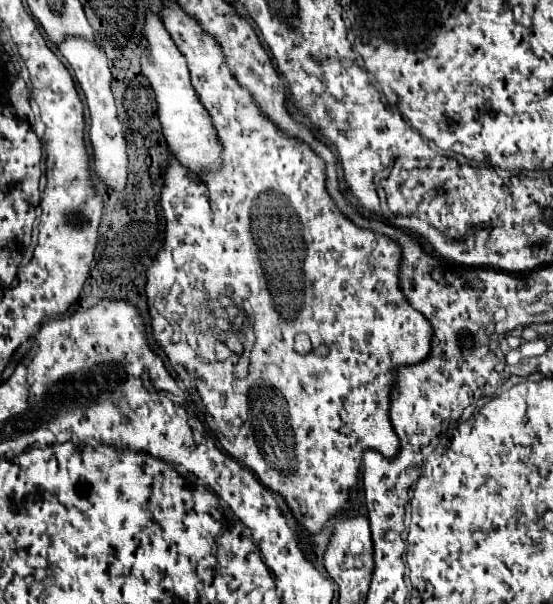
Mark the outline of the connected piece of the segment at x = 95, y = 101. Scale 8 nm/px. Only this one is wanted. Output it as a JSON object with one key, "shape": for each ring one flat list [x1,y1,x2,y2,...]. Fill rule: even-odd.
{"shape":[[67,38,59,46,61,54,67,58,71,64,75,78,85,94,85,102,91,114,91,130,89,130,89,142,93,148,93,162,95,162,95,176,97,180,107,188,117,194,123,194,127,188,127,166,129,166,129,156,127,156,127,136,123,132,123,124,117,116,117,106,111,94,111,70,105,52,89,40,83,38]]}

